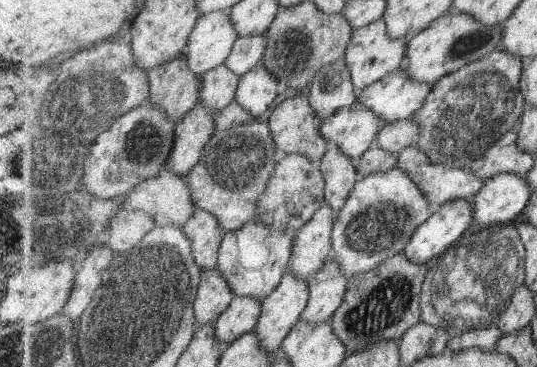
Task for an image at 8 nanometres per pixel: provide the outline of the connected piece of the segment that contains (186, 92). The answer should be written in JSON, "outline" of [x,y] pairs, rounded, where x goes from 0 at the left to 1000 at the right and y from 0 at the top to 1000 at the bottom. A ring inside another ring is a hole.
{"outline":[[[346,150],[326,163],[304,172],[277,191],[281,226],[281,256],[277,270],[285,283],[294,283],[328,335],[339,330],[341,319],[358,302],[372,281],[372,245],[376,204],[354,188]]]}

